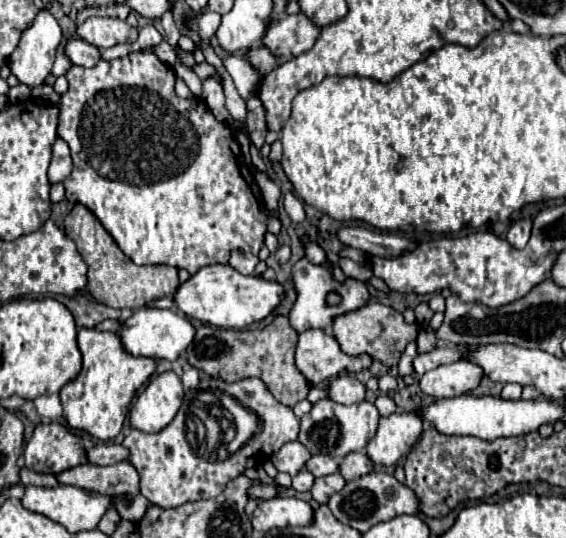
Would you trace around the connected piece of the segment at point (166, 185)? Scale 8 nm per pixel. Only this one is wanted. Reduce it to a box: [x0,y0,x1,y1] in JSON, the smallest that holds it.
[58,51,266,273]

